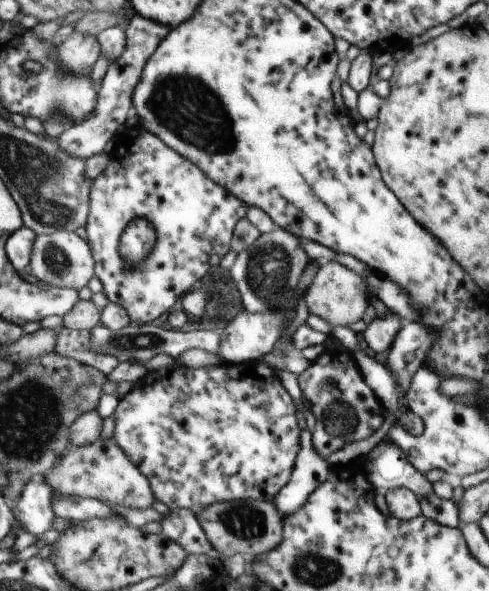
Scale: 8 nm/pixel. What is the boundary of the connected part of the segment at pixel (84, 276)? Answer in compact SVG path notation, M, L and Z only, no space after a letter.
M66 229L50 230L45 235L38 235L33 246L30 262L32 274L50 286L79 291L91 282L95 276L95 257L92 246L75 231Z

